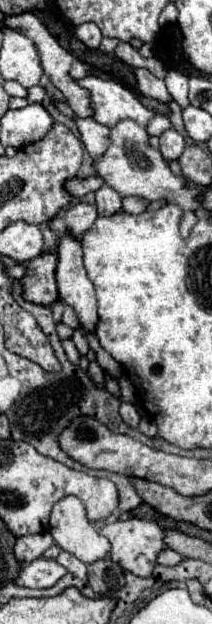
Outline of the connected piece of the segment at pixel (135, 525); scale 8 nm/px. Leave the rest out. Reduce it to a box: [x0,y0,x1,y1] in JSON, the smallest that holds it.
[100,518,164,578]

